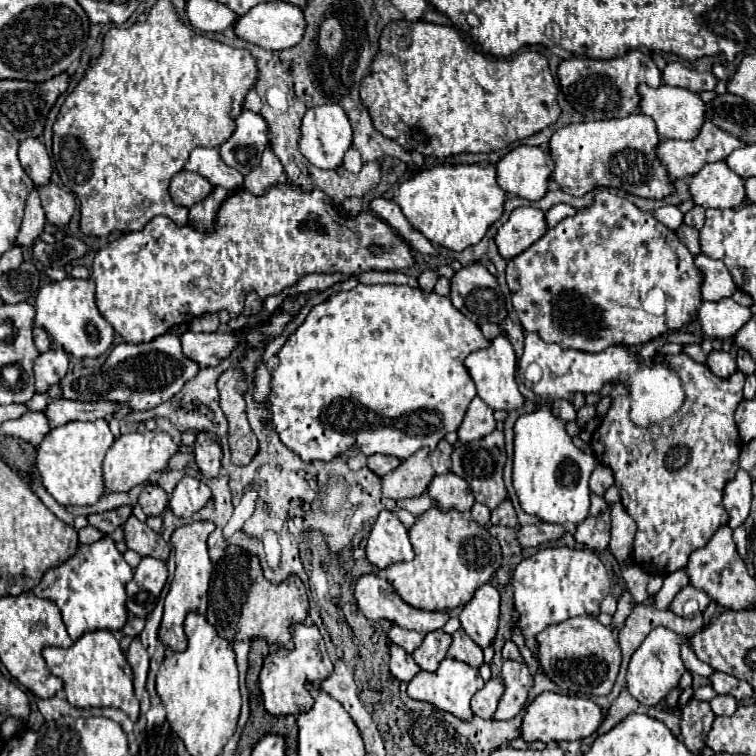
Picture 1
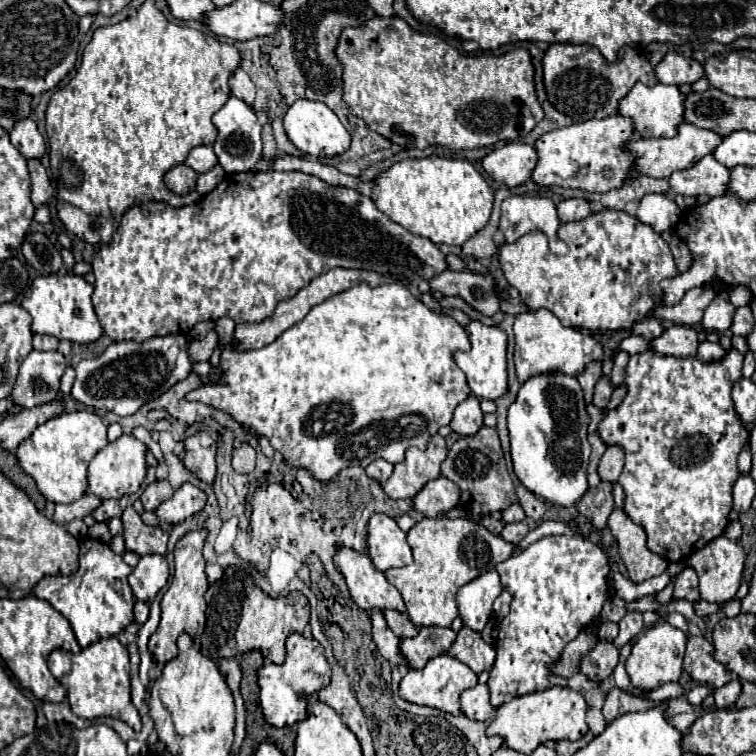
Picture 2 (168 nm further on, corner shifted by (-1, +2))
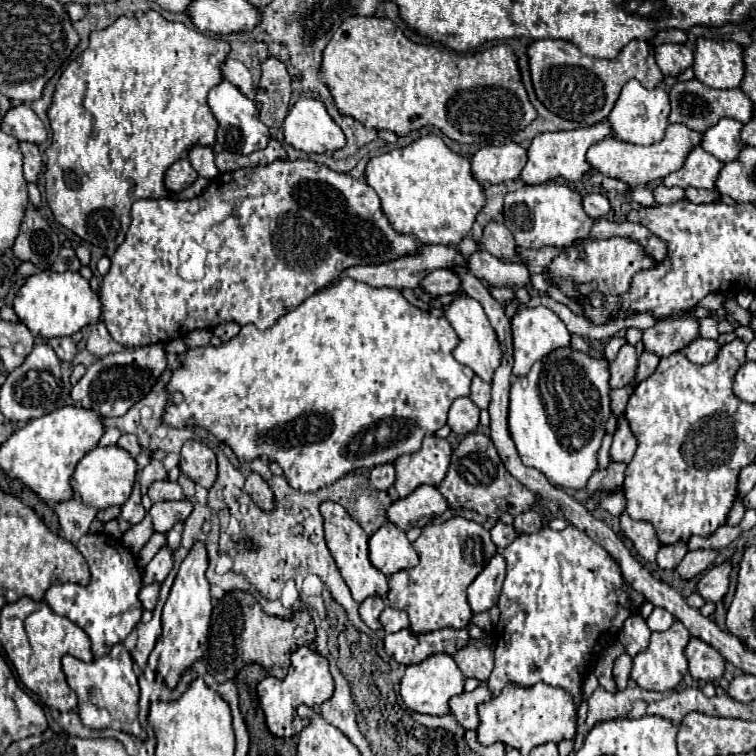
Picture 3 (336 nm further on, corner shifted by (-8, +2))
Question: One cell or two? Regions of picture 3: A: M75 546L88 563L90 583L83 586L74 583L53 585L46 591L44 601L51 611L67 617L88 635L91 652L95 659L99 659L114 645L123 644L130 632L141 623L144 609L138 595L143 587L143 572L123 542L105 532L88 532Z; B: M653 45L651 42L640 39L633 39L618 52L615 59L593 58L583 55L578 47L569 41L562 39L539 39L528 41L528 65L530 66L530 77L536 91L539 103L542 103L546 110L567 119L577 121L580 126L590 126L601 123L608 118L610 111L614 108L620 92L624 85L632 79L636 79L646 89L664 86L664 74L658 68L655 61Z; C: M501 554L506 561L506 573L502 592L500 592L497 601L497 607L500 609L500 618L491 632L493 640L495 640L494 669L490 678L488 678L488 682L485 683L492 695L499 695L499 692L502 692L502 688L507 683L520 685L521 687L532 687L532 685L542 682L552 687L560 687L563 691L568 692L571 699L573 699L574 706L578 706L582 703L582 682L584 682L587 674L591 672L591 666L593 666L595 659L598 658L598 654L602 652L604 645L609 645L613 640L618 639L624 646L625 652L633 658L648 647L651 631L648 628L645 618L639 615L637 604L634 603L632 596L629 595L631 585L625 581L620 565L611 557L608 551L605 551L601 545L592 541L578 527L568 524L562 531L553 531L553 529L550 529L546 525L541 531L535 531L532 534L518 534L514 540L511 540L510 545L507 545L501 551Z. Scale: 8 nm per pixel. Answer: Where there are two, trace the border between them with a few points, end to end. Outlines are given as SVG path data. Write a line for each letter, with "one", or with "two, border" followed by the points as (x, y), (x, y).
A: one
B: one
C: two, border (637, 611), (623, 623), (618, 632), (618, 638)

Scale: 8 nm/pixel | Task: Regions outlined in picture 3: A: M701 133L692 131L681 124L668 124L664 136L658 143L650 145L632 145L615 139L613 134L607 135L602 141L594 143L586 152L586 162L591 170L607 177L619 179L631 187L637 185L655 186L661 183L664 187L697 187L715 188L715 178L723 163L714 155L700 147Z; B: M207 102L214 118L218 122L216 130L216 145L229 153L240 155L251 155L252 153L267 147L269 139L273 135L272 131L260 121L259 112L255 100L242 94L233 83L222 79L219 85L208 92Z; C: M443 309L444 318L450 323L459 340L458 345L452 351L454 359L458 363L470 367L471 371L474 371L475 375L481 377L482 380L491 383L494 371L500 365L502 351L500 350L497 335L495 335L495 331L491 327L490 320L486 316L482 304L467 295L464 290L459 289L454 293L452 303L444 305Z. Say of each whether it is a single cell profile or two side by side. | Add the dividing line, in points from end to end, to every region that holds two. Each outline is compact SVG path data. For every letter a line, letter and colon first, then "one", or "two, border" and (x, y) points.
A: two, border (698, 145), (696, 144), (686, 154), (683, 162), (676, 170), (668, 173), (660, 182)
B: one
C: one

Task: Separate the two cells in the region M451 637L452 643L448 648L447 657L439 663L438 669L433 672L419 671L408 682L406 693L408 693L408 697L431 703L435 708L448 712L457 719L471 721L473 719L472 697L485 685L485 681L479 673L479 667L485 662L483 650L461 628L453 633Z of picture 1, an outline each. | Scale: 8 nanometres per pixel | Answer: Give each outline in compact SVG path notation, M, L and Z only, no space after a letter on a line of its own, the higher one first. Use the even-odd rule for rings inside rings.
M461 628L451 637L452 643L448 648L447 656L475 668L481 667L485 662L481 647L476 645Z
M446 657L438 665L438 669L433 672L419 671L413 679L408 682L406 693L408 697L431 703L435 708L448 712L462 721L471 721L473 713L471 700L477 691L484 687L485 681L480 677L479 668L472 667L462 661L456 661Z

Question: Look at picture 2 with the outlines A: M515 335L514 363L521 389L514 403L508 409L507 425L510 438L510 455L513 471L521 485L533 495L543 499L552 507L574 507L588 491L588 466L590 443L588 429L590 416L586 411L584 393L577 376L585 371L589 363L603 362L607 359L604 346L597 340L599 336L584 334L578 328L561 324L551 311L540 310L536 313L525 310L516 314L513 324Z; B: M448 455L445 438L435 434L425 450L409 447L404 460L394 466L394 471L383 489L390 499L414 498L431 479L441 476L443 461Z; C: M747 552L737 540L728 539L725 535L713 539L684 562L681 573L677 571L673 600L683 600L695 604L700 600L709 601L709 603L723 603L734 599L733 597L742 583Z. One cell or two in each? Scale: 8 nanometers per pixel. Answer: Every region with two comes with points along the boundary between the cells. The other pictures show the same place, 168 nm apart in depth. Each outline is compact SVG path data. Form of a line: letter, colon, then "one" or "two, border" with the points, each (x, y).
A: two, border (575, 378), (563, 373), (537, 374), (522, 383)
B: one
C: two, border (683, 567), (690, 567), (694, 571), (701, 599)

